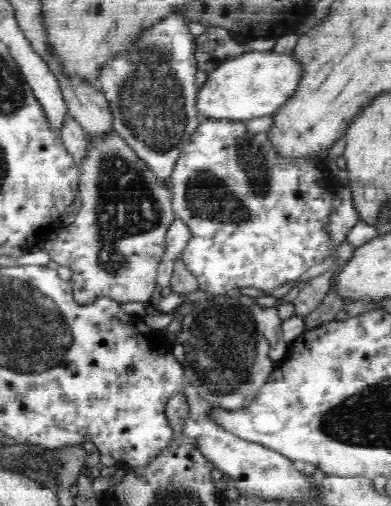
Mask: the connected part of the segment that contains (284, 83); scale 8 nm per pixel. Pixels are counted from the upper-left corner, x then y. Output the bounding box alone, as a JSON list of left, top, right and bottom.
[197,51,303,122]

